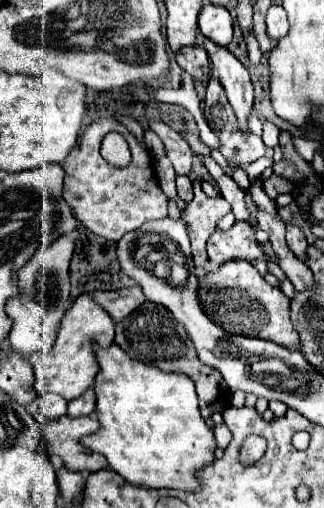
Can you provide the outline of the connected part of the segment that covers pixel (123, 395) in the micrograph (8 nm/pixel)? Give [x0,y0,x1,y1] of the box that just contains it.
[81,346,215,492]

